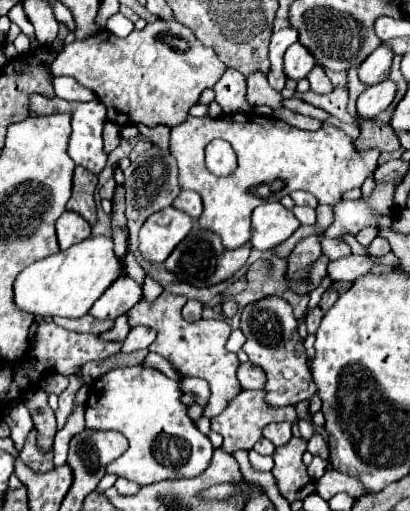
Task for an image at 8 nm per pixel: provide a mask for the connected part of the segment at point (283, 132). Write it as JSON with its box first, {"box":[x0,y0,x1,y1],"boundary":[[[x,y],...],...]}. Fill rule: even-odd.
{"box":[170,112,378,250],"boundary":[[[236,112],[220,118],[192,118],[172,128],[170,152],[176,156],[180,188],[194,190],[202,196],[204,212],[198,218],[202,230],[216,232],[228,250],[236,250],[250,240],[250,214],[264,202],[278,202],[294,190],[314,194],[318,204],[336,206],[342,194],[360,188],[378,168],[378,152],[368,150],[364,154],[354,152],[352,140],[338,128],[324,124],[320,130],[300,130],[286,122],[286,128],[278,126],[272,118],[262,118],[256,112]],[[210,140],[228,140],[238,156],[236,174],[218,178],[204,166],[204,148]]]}

